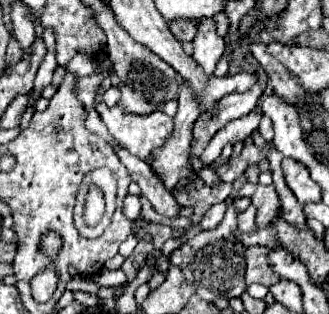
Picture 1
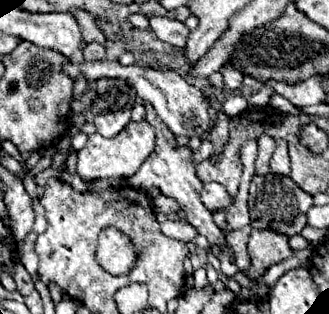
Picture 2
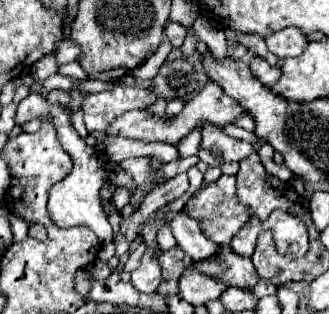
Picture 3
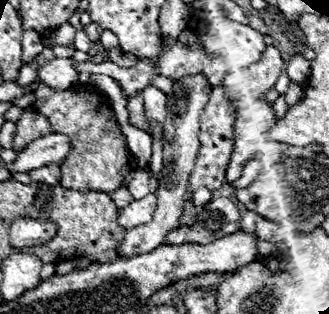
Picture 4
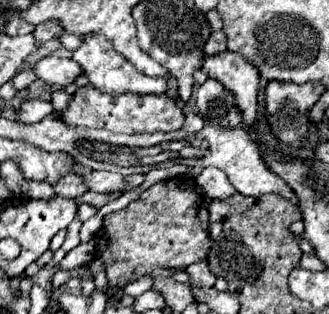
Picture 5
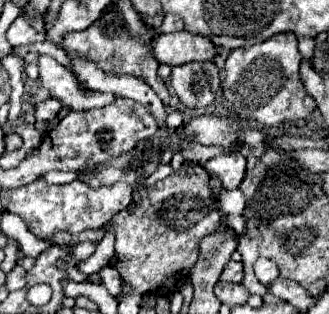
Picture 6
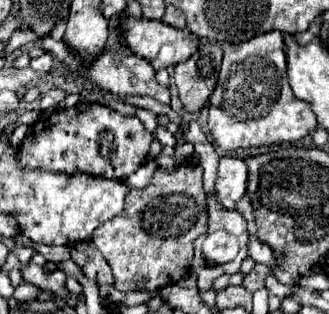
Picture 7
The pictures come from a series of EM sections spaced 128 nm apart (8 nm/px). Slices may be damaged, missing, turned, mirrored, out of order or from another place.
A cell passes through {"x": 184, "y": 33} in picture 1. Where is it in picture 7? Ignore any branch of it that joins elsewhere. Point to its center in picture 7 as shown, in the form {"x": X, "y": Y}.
{"x": 175, "y": 18}

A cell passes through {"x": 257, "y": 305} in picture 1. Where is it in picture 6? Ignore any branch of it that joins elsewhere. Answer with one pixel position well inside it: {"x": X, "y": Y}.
{"x": 204, "y": 309}

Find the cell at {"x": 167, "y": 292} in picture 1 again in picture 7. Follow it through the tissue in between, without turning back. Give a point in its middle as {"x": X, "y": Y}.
{"x": 234, "y": 297}

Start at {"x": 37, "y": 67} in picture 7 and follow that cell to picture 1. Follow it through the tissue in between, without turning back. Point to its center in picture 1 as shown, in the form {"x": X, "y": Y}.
{"x": 142, "y": 135}

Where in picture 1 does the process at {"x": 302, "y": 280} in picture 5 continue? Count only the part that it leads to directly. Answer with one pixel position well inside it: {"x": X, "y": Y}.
{"x": 296, "y": 174}

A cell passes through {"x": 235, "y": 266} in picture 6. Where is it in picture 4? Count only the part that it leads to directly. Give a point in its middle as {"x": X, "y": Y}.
{"x": 49, "y": 175}

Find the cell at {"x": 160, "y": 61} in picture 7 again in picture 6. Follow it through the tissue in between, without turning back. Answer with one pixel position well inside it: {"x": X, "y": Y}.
{"x": 182, "y": 48}

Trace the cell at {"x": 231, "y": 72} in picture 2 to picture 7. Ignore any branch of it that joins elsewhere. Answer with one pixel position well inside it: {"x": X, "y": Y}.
{"x": 232, "y": 178}

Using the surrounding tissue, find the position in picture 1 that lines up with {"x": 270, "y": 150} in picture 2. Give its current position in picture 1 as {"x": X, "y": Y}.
{"x": 250, "y": 219}

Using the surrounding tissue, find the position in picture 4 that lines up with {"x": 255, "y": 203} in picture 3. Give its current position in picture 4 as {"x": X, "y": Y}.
{"x": 81, "y": 216}

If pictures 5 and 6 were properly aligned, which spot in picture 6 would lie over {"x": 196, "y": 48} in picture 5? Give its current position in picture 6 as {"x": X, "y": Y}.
{"x": 156, "y": 41}

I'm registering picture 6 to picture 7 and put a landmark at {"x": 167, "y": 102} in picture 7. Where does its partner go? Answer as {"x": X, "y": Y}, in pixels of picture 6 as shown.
{"x": 169, "y": 103}

